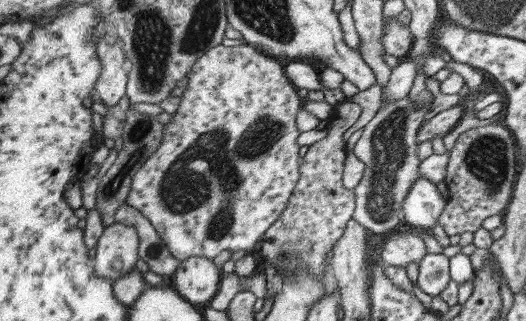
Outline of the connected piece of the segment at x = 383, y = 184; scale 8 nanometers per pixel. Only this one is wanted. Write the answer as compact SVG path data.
M434 96L425 97L425 101L396 98L383 98L382 106L373 119L363 128L361 137L355 144L355 156L365 164L365 173L361 183L353 190L355 210L352 222L363 226L367 232L383 234L396 229L402 222L403 202L411 186L421 178L421 161L416 153L418 129L423 116L429 111Z

